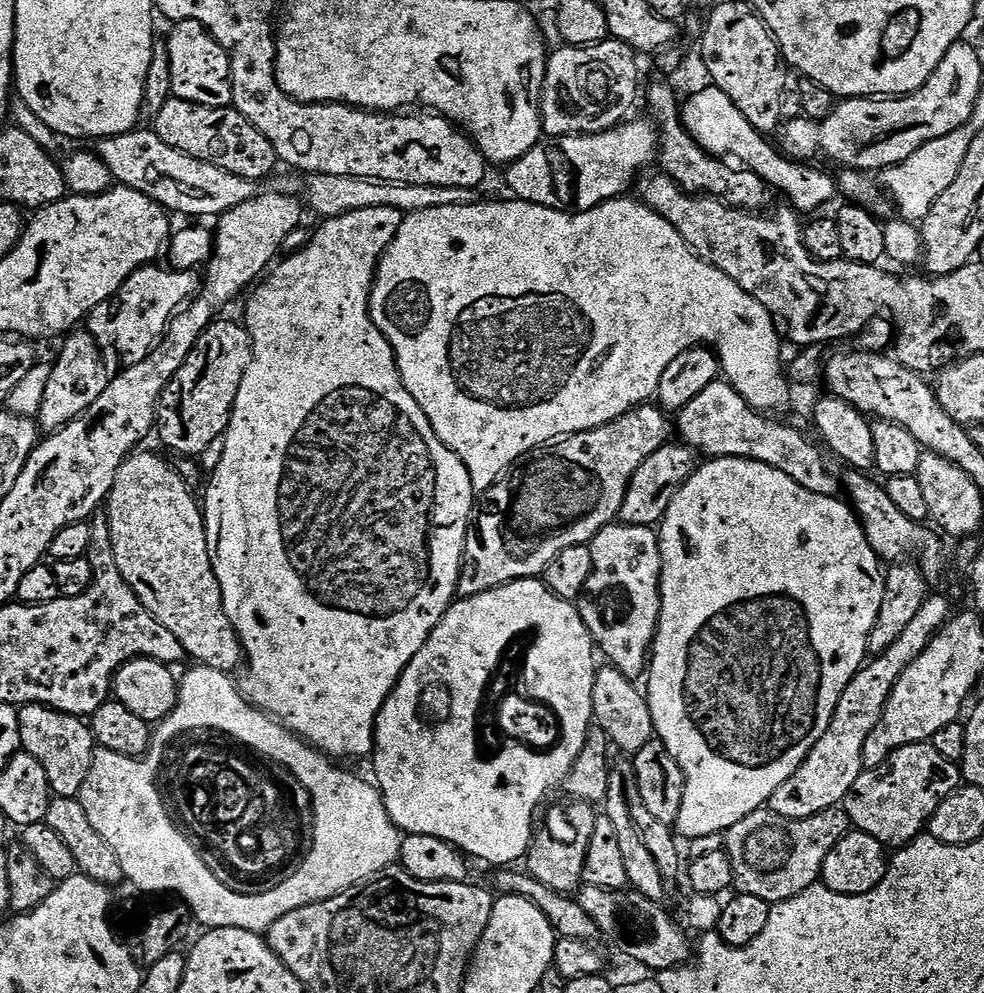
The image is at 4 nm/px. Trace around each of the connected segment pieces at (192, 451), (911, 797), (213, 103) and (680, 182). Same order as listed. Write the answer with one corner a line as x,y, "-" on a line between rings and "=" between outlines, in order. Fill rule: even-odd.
217,318
213,320
212,325
204,331
198,338
198,342
194,342
194,350
190,350
190,354
186,358
186,362
182,362
182,370
178,370
178,374
174,374
174,378
170,378
170,382
166,386
166,390
160,395
160,404
156,407
156,422
154,429
155,435
160,435
160,440
172,452
177,452
177,457
180,458
200,458
203,457
206,446
217,443
228,430
228,423
232,417
234,410
234,402
238,398
238,386
242,386
242,378
246,374
246,370
252,361
252,339
248,333
248,329
244,327
243,323
232,320
224,320
225,318
=
930,742
902,746
882,766
860,773
842,807
848,811
852,828
872,835
889,849
911,844
927,829
932,815
944,799
962,784
962,768
955,760
942,758
=
177,20
171,25
172,33
166,36
169,46
170,78
172,79
172,96
178,100
194,102
211,108
226,108
232,103
232,61
226,50
205,28
193,20
=
670,85
649,86
648,108
652,111
651,119
658,129
659,167
678,187
693,194
715,196
725,204
741,210
764,210
769,207
767,204
770,189
765,180
758,178
758,174
750,168
733,166
712,156
688,132
688,125
682,119
682,100
676,97
676,92

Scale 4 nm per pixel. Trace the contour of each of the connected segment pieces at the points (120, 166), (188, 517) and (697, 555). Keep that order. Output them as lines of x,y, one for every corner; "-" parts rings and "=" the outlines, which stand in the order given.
155,130
140,131
105,136
95,141
94,151
112,171
112,179
117,185
146,194
146,198
158,202
169,213
211,218
219,218
223,212
234,210
234,206
258,195
257,181
238,178
238,174
190,158
190,154
174,146
166,146
=
137,451
128,456
126,462
122,462
106,501
114,562
122,578
126,578
130,590
138,594
142,606
146,606
146,610
150,610
150,614
154,614
154,618
162,622
162,626
166,626
166,630
170,630
178,642
182,642
185,653
189,657
193,656
197,665
219,672
235,673
235,668
239,664
241,667
245,659
244,648
226,614
222,590
210,562
201,501
192,497
188,489
191,488
189,481
173,465
171,468
162,457
144,451
=
721,456
704,463
697,467
686,486
682,486
682,490
674,494
670,510
666,510
664,519
658,525
660,626
656,629
650,667
646,672
646,695
656,736
668,747
670,754
674,754
678,766
684,771
682,810
674,828
681,837
689,836
692,840
727,833
729,828
742,822
742,818
765,807
771,801
774,790
778,790
782,782
793,776
818,738
826,734
846,686
866,663
869,655
868,635
874,630
878,610
882,610
886,575
880,557
866,538
864,527
843,499
814,494
798,486
794,478
782,474
782,470
774,470
774,466
766,466
757,460

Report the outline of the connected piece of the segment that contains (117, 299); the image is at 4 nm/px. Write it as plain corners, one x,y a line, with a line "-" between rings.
171,266
139,268
106,302
102,302
86,317
86,331
105,350
117,352
125,365
137,364
150,354
164,337
172,317
199,292
201,281
195,271
178,272

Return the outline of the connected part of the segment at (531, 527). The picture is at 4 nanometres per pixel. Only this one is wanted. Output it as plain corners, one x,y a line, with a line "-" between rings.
645,402
603,428
591,428
563,437
527,453
494,487
483,493
478,511
468,529
464,543
464,565
460,568
461,597
477,596
515,580
543,577
546,566
569,546
591,545
607,524
613,523
622,510
626,490
642,462
662,445
669,443
674,424
659,407

